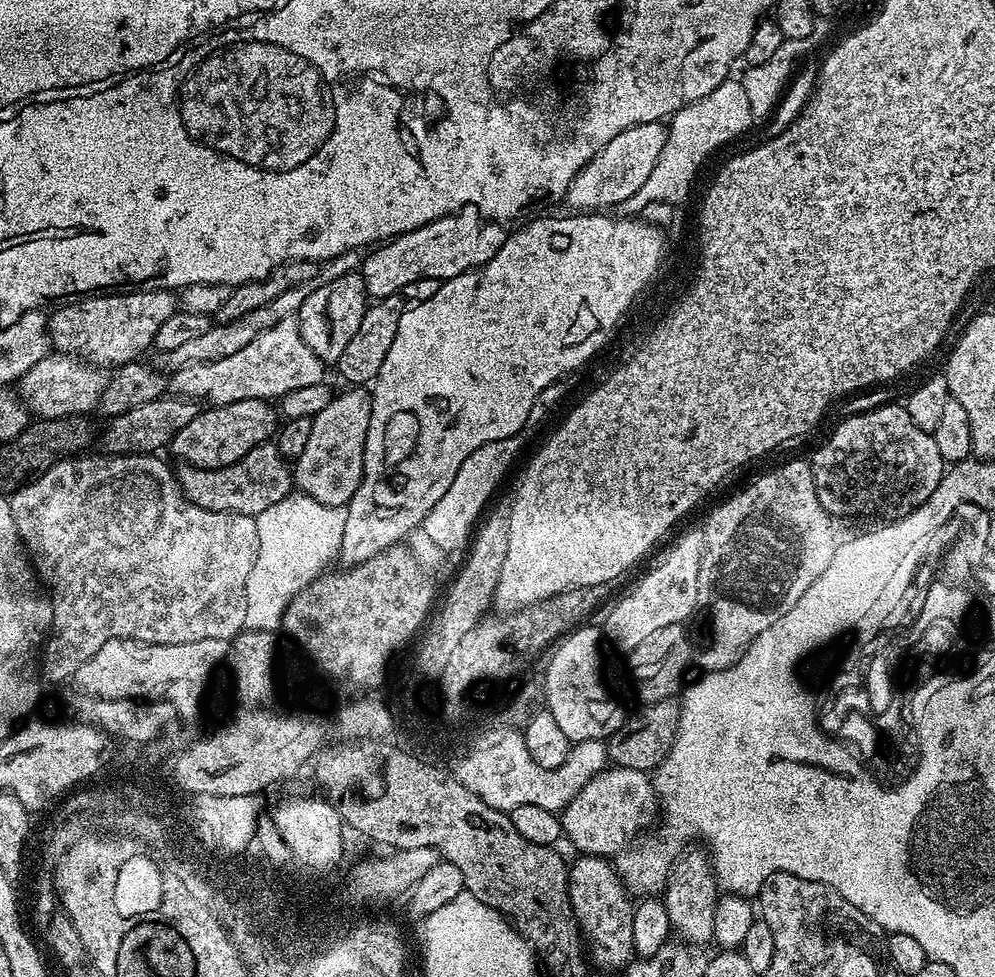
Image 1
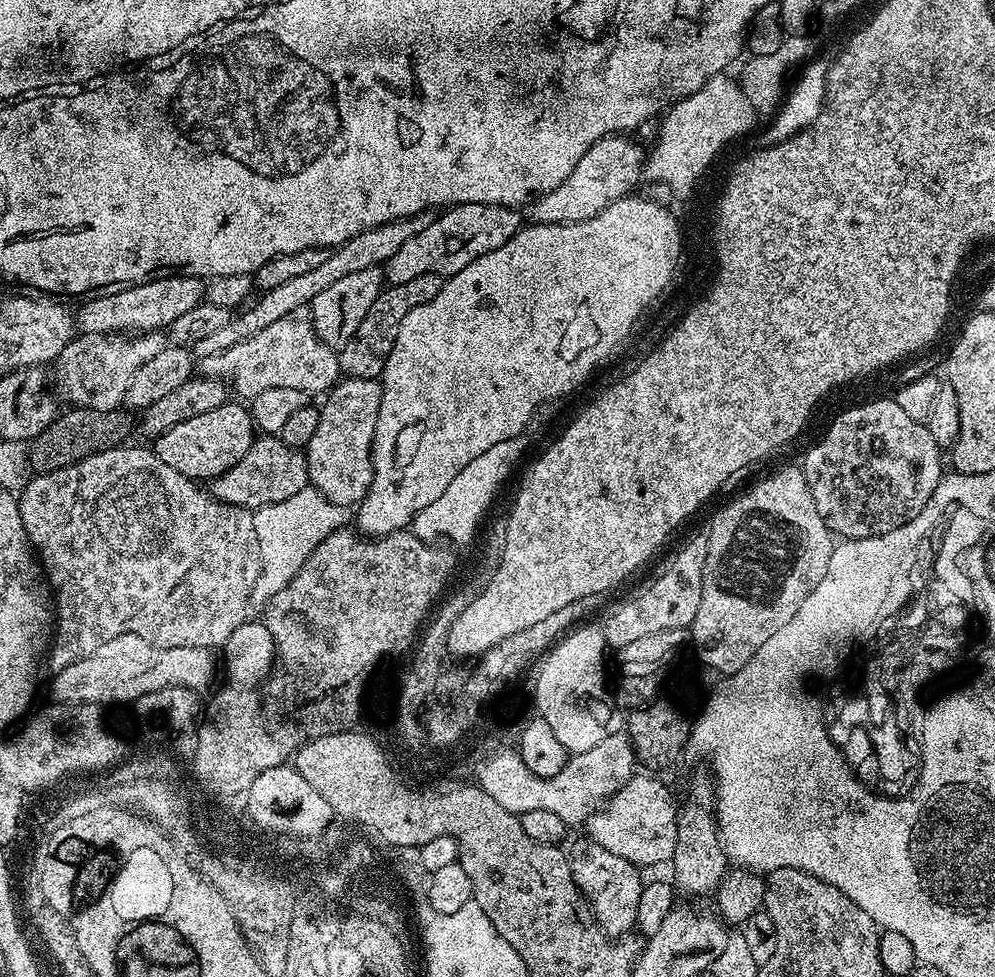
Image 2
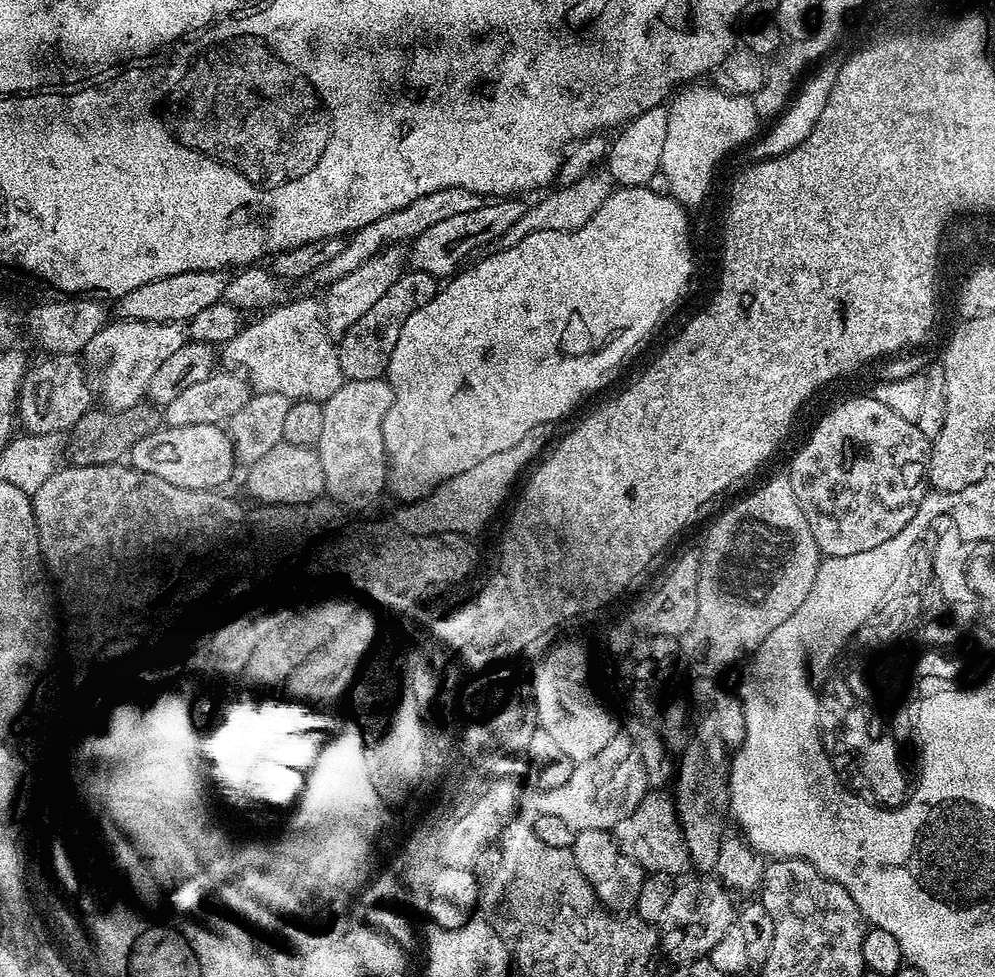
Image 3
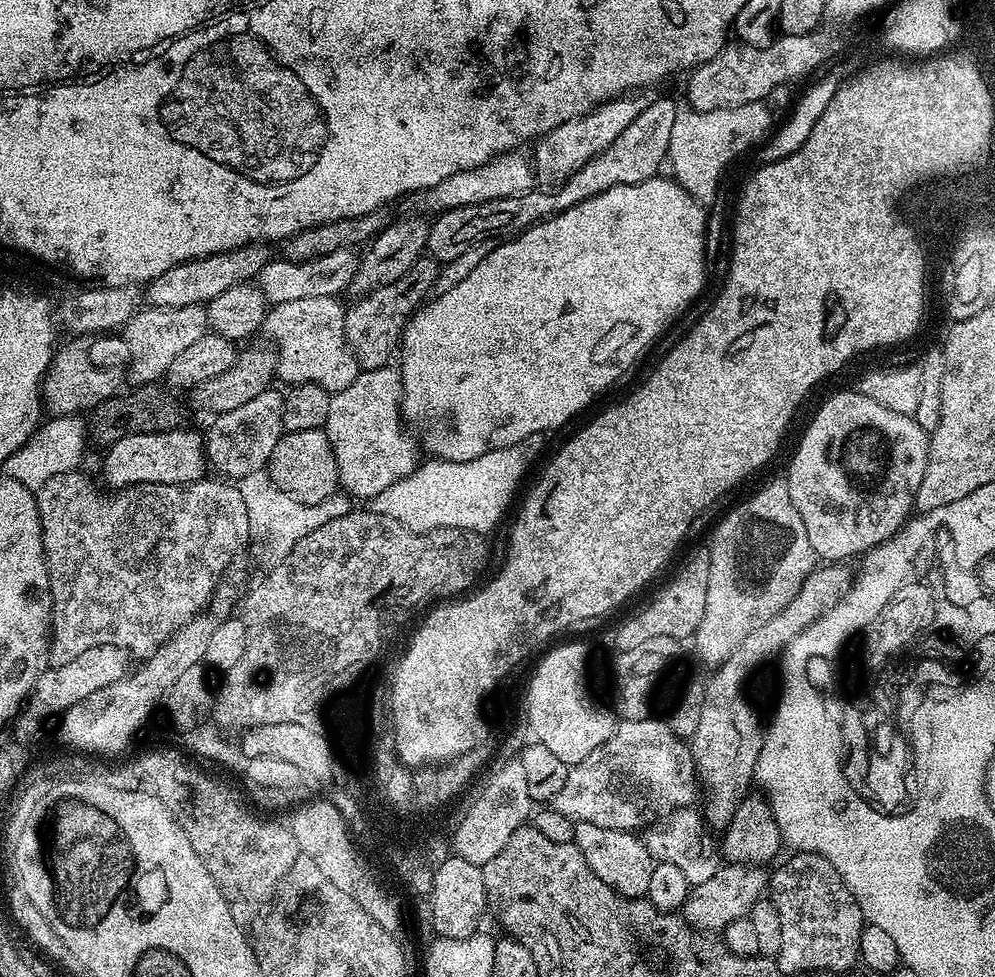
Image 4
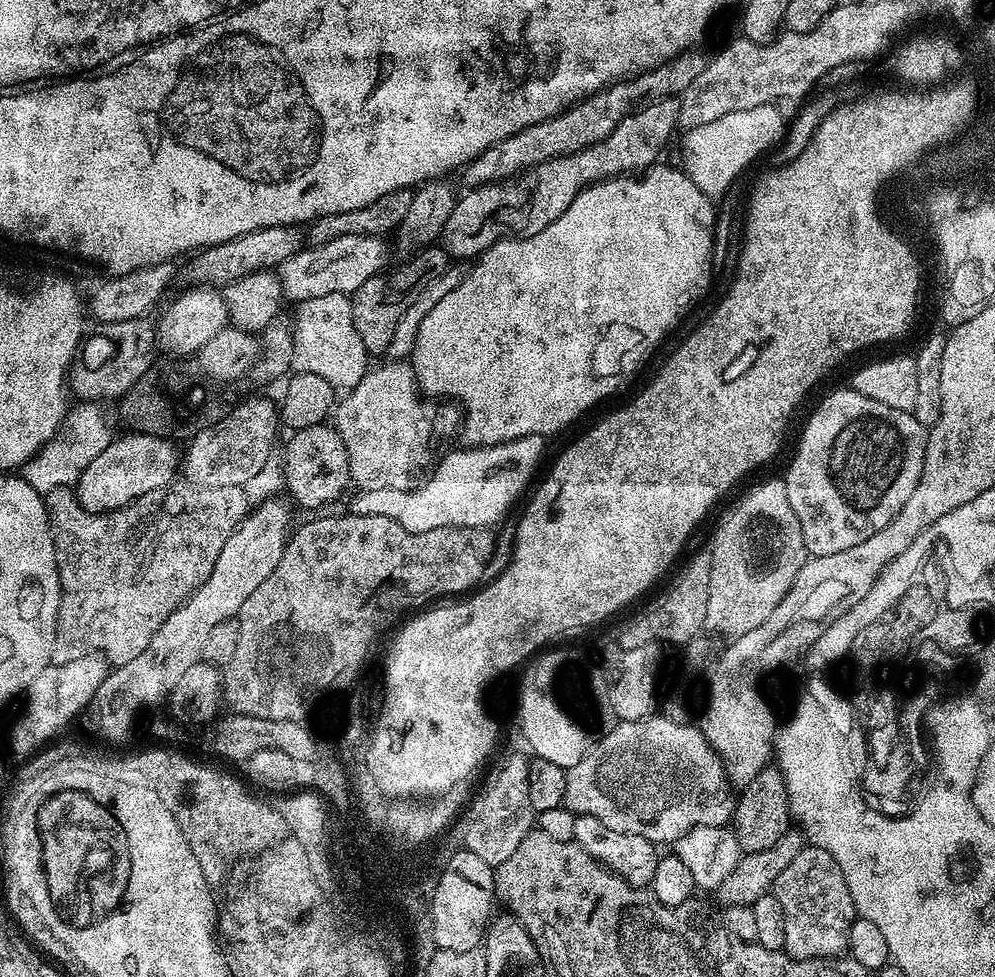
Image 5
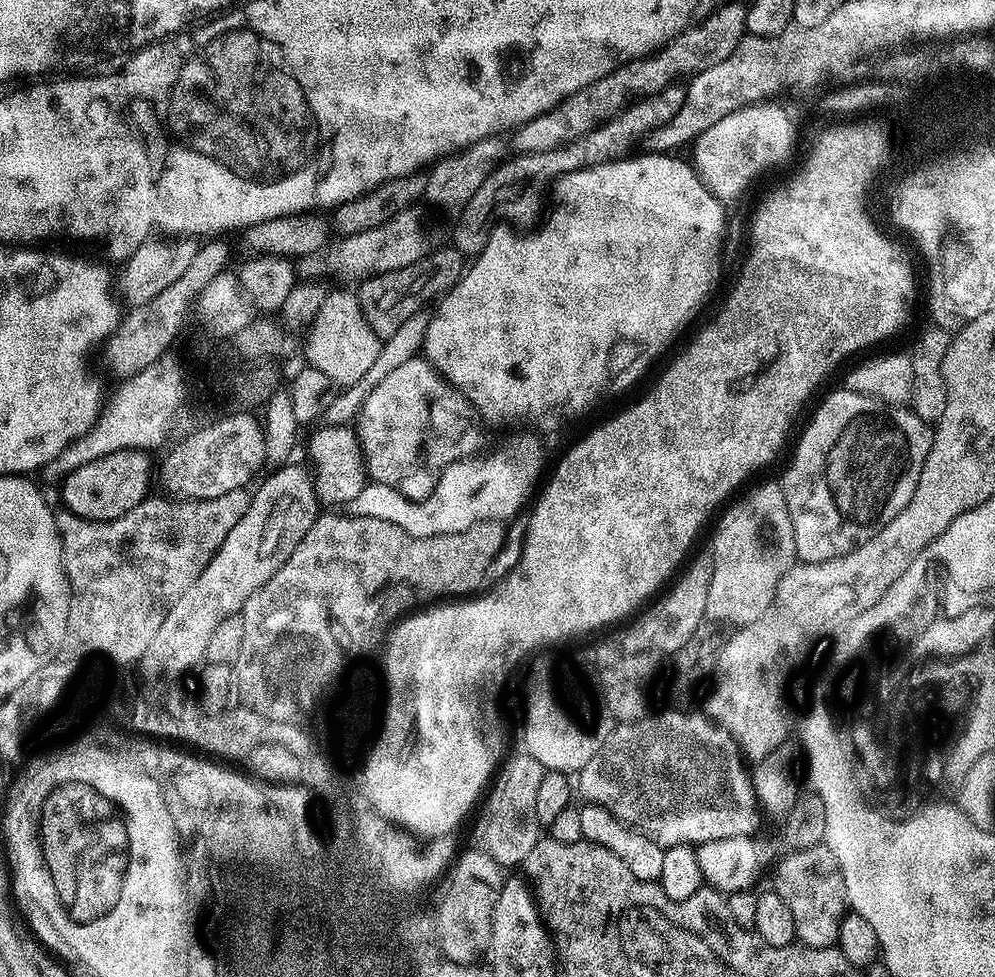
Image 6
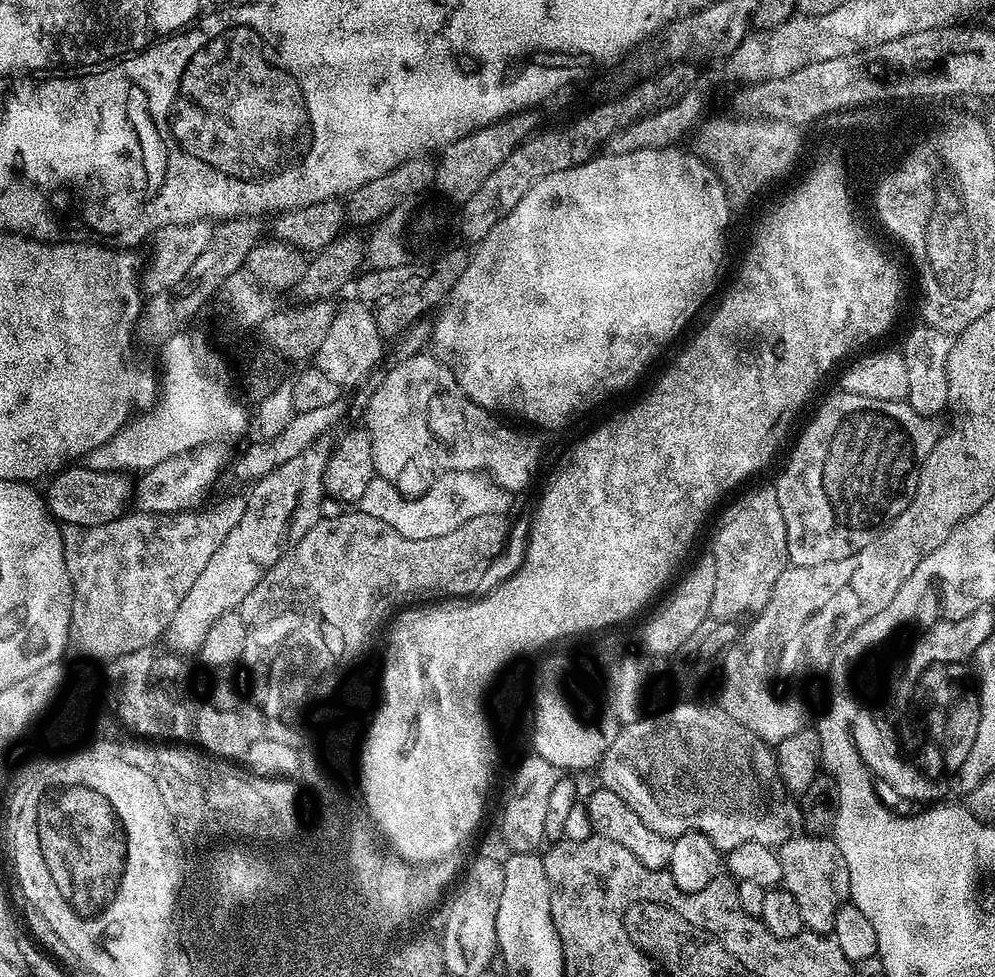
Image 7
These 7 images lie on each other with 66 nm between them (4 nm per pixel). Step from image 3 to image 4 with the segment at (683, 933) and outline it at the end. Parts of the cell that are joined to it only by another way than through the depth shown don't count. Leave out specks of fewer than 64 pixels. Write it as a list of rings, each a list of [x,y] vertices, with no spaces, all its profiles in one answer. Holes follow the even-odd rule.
[[[724,864],[709,881],[693,885],[689,889],[688,898],[680,912],[689,925],[692,925],[697,931],[706,934],[714,934],[710,932],[718,934],[730,922],[749,917],[753,906],[763,897],[769,884],[769,873],[763,867]]]

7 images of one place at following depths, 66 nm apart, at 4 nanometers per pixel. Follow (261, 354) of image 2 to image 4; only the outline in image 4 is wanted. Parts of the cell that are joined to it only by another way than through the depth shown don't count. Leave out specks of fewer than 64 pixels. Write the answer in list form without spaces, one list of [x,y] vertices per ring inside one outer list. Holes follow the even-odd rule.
[[[335,296],[295,299],[294,302],[282,302],[273,304],[268,309],[268,315],[264,317],[263,335],[268,335],[274,345],[277,354],[277,366],[275,375],[285,380],[285,385],[293,384],[317,384],[328,393],[341,392],[354,382],[362,369],[354,354],[348,349],[348,340],[344,337],[344,313],[345,305],[339,304],[340,300]]]

